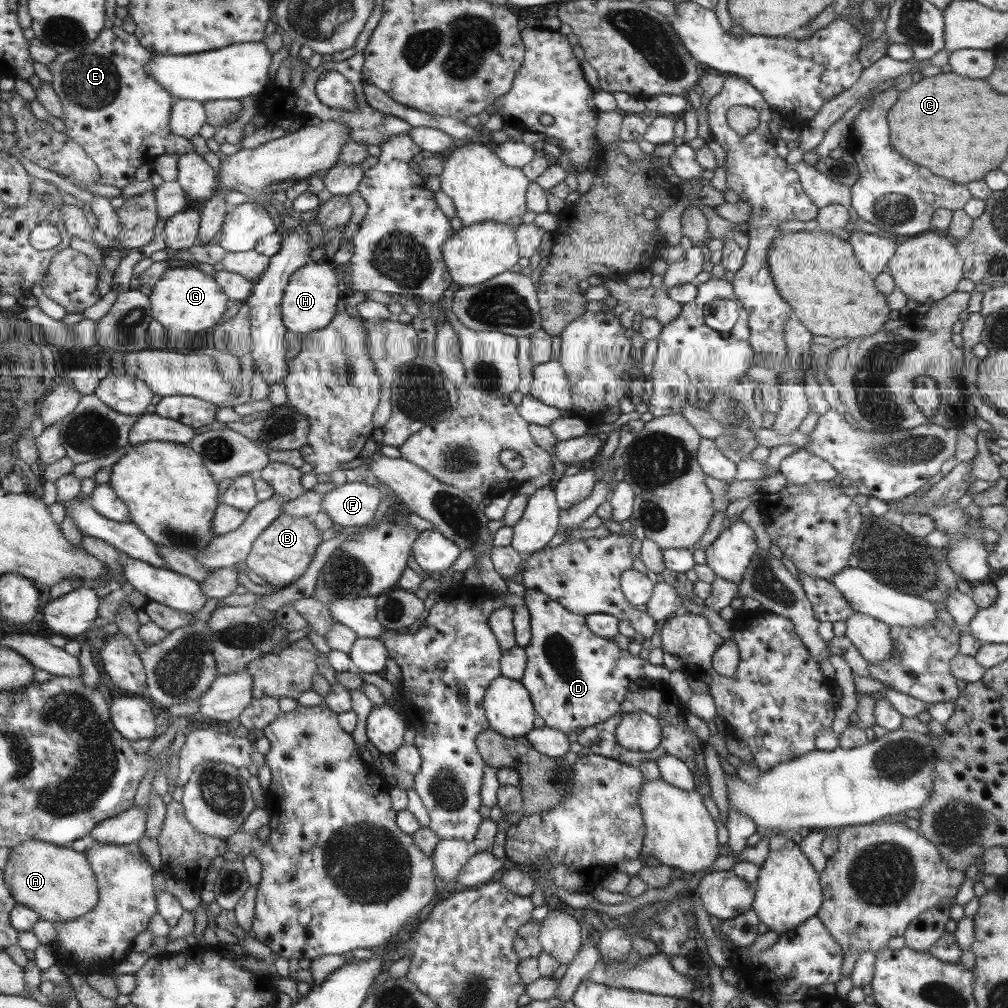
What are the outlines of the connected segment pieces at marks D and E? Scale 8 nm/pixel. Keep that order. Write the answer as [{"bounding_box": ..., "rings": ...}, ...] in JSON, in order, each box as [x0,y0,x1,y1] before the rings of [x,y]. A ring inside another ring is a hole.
[{"bounding_box":[519,586,671,734],"rings":[[[524,586],[523,602],[530,615],[531,636],[529,644],[522,649],[526,655],[526,666],[519,682],[530,694],[535,712],[543,718],[545,727],[552,727],[563,734],[577,733],[580,729],[602,723],[619,712],[633,680],[639,678],[668,683],[671,672],[663,665],[651,666],[647,661],[637,658],[637,655],[631,656],[629,652],[621,650],[612,640],[595,636],[587,629],[584,616],[572,613],[545,593]]]},{"bounding_box":[48,26,194,190],"rings":[[[113,26],[103,29],[98,39],[83,50],[58,54],[48,66],[52,73],[52,87],[64,106],[64,115],[61,118],[64,132],[83,146],[97,164],[101,173],[100,183],[120,190],[136,183],[135,172],[141,166],[141,162],[147,162],[147,158],[151,158],[153,162],[153,158],[161,154],[181,156],[194,152],[189,140],[170,131],[170,108],[173,98],[142,69],[149,57],[150,52],[142,47],[135,33],[131,34],[125,32],[122,27]]]}]

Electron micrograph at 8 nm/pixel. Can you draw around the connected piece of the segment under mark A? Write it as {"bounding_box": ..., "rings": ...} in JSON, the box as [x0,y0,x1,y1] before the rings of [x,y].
{"bounding_box":[4,840,100,924],"rings":[[[30,840],[11,849],[4,875],[17,904],[35,910],[42,920],[53,924],[86,916],[100,901],[98,877],[89,856],[57,844]]]}

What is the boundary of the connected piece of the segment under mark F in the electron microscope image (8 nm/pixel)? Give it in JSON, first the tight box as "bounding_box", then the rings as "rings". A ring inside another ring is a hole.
{"bounding_box":[320,481,382,527],"rings":[[[346,481],[323,494],[320,510],[327,514],[334,527],[360,527],[364,524],[368,524],[372,520],[373,513],[379,504],[379,500],[381,500],[381,496],[382,494],[379,492],[379,489],[372,487],[371,485],[365,485],[365,483],[359,481]]]}

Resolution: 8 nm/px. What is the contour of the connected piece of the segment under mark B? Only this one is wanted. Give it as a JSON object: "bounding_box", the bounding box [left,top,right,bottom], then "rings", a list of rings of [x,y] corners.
{"bounding_box":[246,514,321,590],"rings":[[[280,514],[256,536],[246,556],[246,567],[275,590],[287,587],[306,572],[305,568],[310,564],[311,554],[314,554],[315,546],[321,542],[320,535],[321,531],[317,534],[317,530],[309,524],[309,518]]]}

